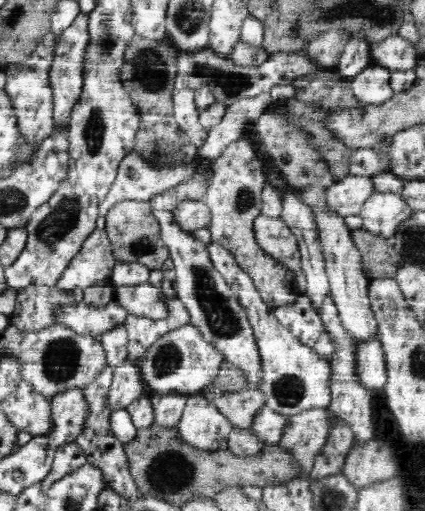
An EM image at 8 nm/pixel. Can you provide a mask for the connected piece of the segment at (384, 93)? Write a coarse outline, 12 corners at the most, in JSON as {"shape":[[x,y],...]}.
{"shape":[[372,65],[352,78],[360,107],[396,94],[389,70]]}

